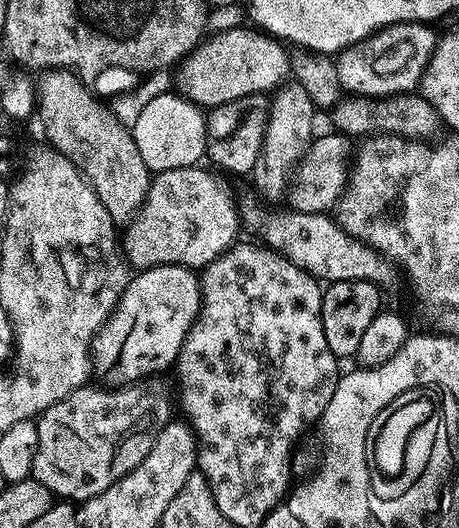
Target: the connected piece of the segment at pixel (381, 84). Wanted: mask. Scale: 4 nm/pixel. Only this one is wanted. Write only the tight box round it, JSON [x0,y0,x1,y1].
[334,21,438,97]

